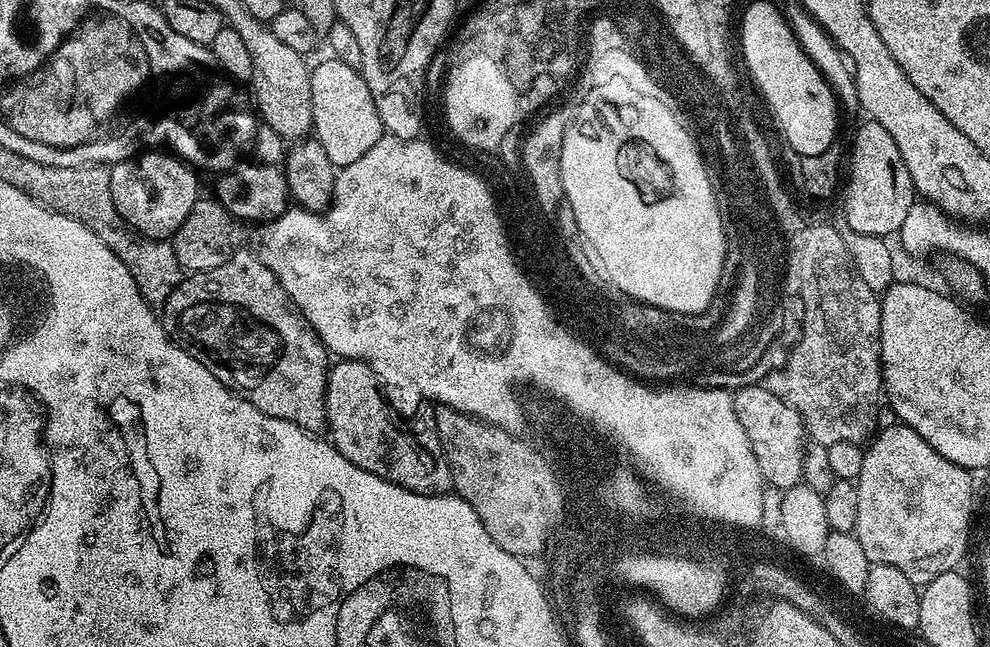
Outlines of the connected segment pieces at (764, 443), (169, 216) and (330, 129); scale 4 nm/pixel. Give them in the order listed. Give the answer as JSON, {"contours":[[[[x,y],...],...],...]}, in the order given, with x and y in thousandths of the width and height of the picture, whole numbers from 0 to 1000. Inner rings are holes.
{"contours":[[[[767,592],[742,601],[739,620],[756,672],[760,699],[771,711],[774,748],[787,757],[803,754],[810,742],[810,713],[814,700],[814,663],[808,641],[798,634],[790,615],[782,615],[782,609]]],[[[149,232],[144,238],[146,241],[138,240],[112,255],[111,300],[115,300],[115,318],[119,318],[119,331],[123,331],[136,359],[157,371],[170,371],[180,349],[188,343],[188,331],[196,325],[196,312],[203,308],[199,267],[177,240],[162,232]]],[[[332,91],[314,107],[315,204],[325,232],[329,232],[333,250],[342,263],[354,257],[354,250],[362,250],[362,244],[366,244],[366,238],[370,238],[370,232],[389,209],[389,201],[388,190],[382,182],[378,151],[368,125],[367,110],[355,105],[343,91]]]]}

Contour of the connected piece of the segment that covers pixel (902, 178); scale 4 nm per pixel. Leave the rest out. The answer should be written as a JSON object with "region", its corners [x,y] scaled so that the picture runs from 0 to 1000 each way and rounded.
{"region":[[[878,184],[865,204],[859,229],[859,253],[861,267],[856,267],[853,297],[853,346],[867,362],[891,365],[894,368],[908,360],[911,343],[915,343],[915,331],[919,331],[921,317],[926,314],[927,298],[919,275],[919,263],[915,263],[915,250],[911,250],[911,238],[907,238],[907,226],[899,207],[895,207],[895,195],[883,184]]]}

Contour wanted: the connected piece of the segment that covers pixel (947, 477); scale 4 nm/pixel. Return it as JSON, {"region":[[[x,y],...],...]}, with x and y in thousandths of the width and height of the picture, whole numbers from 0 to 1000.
{"region":[[[901,652],[898,662],[892,662],[884,669],[883,679],[873,692],[871,726],[863,745],[867,770],[863,827],[878,873],[904,875],[915,887],[919,900],[932,906],[947,893],[947,887],[971,876],[970,864],[978,847],[978,825],[980,832],[980,818],[984,810],[983,731],[952,708],[952,702],[947,702],[943,689],[939,689],[939,683],[935,683],[935,677],[931,677],[931,671],[919,658]]]}

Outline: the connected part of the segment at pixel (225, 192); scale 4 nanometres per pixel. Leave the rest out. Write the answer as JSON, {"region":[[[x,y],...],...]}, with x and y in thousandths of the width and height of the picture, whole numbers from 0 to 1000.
{"region":[[[267,195],[260,202],[257,218],[259,247],[225,267],[218,284],[217,308],[222,311],[226,323],[239,342],[256,340],[256,348],[270,346],[272,340],[280,340],[293,320],[291,283],[287,267],[289,246],[289,219],[277,201]]]}

